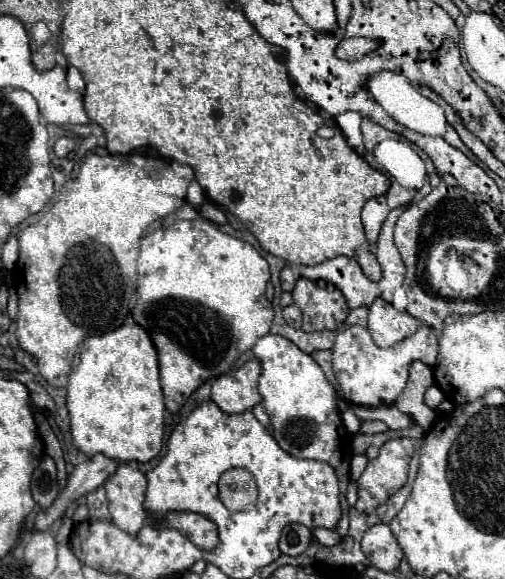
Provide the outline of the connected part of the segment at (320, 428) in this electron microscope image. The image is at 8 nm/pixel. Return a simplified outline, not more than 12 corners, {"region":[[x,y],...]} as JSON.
{"region":[[262,336],[258,392],[294,458],[348,472],[334,388],[290,340]]}

